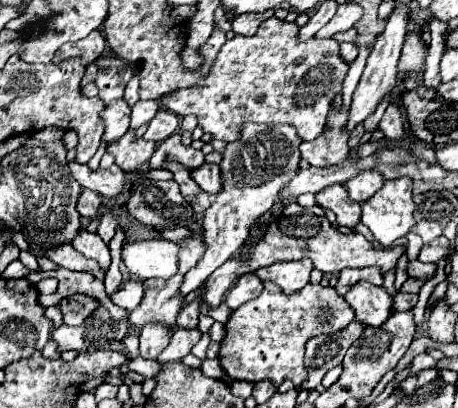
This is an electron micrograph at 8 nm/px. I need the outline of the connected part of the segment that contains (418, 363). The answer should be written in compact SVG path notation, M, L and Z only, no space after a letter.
M421 353L421 355L417 355L417 357L413 359L409 375L415 375L415 373L419 373L419 371L423 371L423 369L431 369L431 367L435 367L435 363L437 363L437 361L435 361L429 353Z

